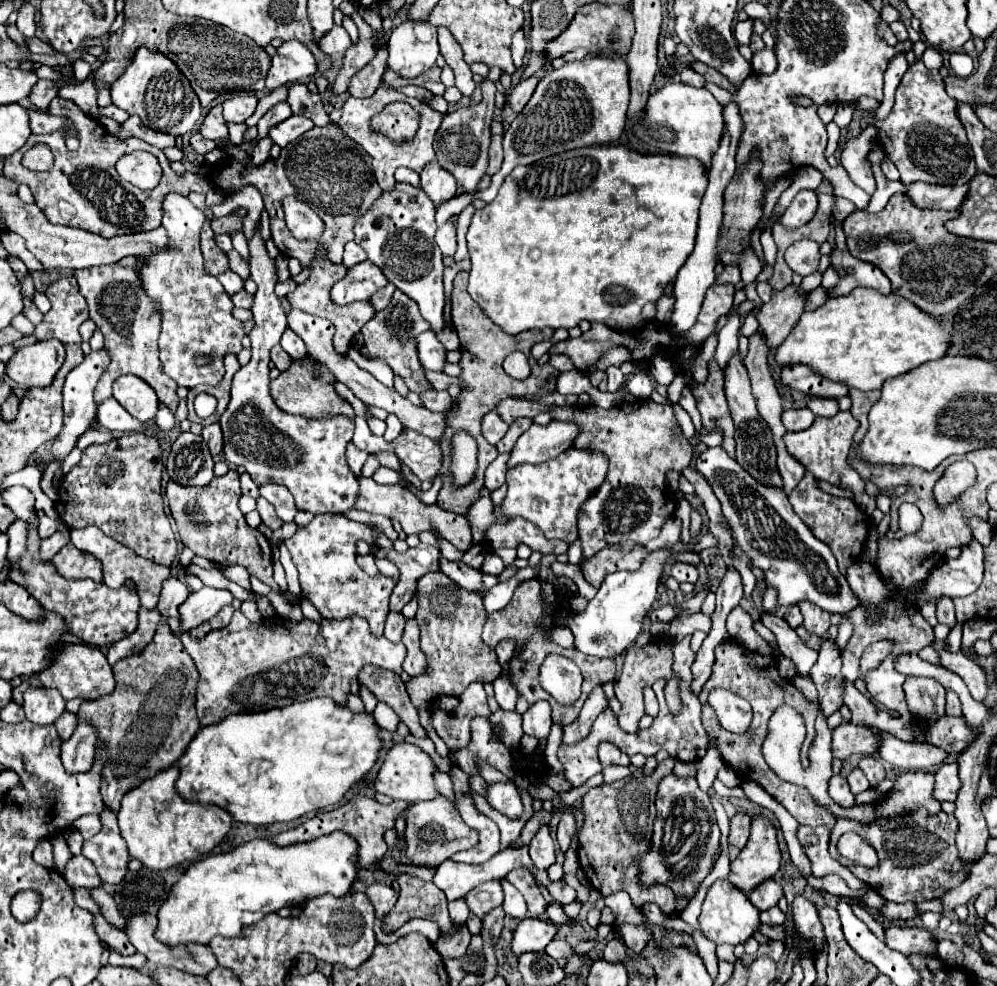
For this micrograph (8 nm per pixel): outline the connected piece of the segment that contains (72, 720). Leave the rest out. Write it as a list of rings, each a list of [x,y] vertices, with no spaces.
[[[64,712],[64,714],[54,722],[54,726],[56,726],[56,730],[58,730],[60,740],[62,740],[62,742],[66,742],[66,740],[72,736],[74,728],[76,728],[76,714]]]

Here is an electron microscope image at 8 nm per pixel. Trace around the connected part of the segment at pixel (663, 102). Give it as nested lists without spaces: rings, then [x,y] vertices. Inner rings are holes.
[[[666,84],[654,94],[650,94],[644,116],[640,120],[628,122],[632,136],[640,142],[656,148],[660,152],[692,156],[702,160],[706,166],[710,164],[712,152],[716,152],[716,144],[720,142],[720,132],[724,128],[724,118],[720,112],[718,100],[706,92],[706,88],[692,88],[686,84]]]

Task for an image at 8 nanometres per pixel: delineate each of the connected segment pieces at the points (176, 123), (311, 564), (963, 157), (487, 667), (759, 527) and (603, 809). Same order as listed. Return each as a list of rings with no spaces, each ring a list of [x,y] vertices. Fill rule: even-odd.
[[[146,48],[136,52],[126,72],[110,86],[110,96],[114,106],[126,110],[130,116],[140,116],[146,128],[172,136],[184,136],[192,132],[200,118],[200,102],[186,76],[176,68],[176,64],[172,64],[172,60],[164,58],[164,54],[148,52]]]
[[[318,514],[306,526],[300,526],[296,534],[284,540],[292,562],[300,574],[302,596],[310,600],[324,618],[344,618],[360,614],[370,622],[372,634],[382,636],[388,616],[388,600],[396,582],[388,576],[368,576],[356,564],[356,542],[366,540],[374,544],[374,532],[370,526],[352,522],[340,514]]]
[[[916,60],[896,88],[892,112],[884,120],[877,120],[874,114],[866,120],[866,124],[874,124],[878,128],[878,142],[884,148],[882,152],[900,170],[902,184],[928,182],[956,186],[968,184],[978,174],[956,106],[956,100],[952,100],[944,90],[940,72],[928,70],[922,60]]]
[[[428,572],[418,580],[418,612],[416,622],[420,626],[420,648],[428,658],[428,674],[412,678],[406,688],[414,706],[424,706],[430,702],[434,694],[460,696],[464,688],[472,682],[494,682],[502,668],[498,664],[498,656],[492,648],[482,642],[482,626],[486,622],[486,612],[482,608],[482,596],[478,592],[470,592],[460,588],[442,572]]]
[[[720,446],[702,452],[696,460],[696,470],[704,474],[720,500],[722,512],[734,530],[734,544],[752,558],[754,566],[764,570],[766,582],[778,590],[780,606],[812,600],[830,614],[844,614],[860,604],[846,578],[840,574],[830,548],[802,524],[780,488],[764,488],[758,480],[752,480]]]
[[[666,758],[658,764],[654,774],[644,776],[642,770],[634,770],[628,778],[614,782],[614,784],[600,784],[590,788],[584,794],[584,826],[580,832],[580,848],[578,860],[580,868],[584,870],[588,882],[594,890],[602,896],[610,896],[618,890],[630,894],[632,904],[642,908],[648,902],[654,902],[666,916],[674,912],[676,896],[668,884],[652,884],[644,888],[640,884],[640,868],[638,856],[648,852],[652,844],[654,832],[654,818],[656,818],[656,782],[668,774],[672,774],[676,760]],[[654,780],[654,786],[652,786]]]

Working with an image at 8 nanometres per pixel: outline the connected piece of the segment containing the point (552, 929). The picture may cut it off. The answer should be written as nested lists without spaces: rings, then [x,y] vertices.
[[[526,918],[518,924],[512,940],[512,952],[524,954],[524,952],[544,952],[544,948],[550,944],[550,940],[556,936],[558,928],[556,924],[542,920],[542,918]]]

